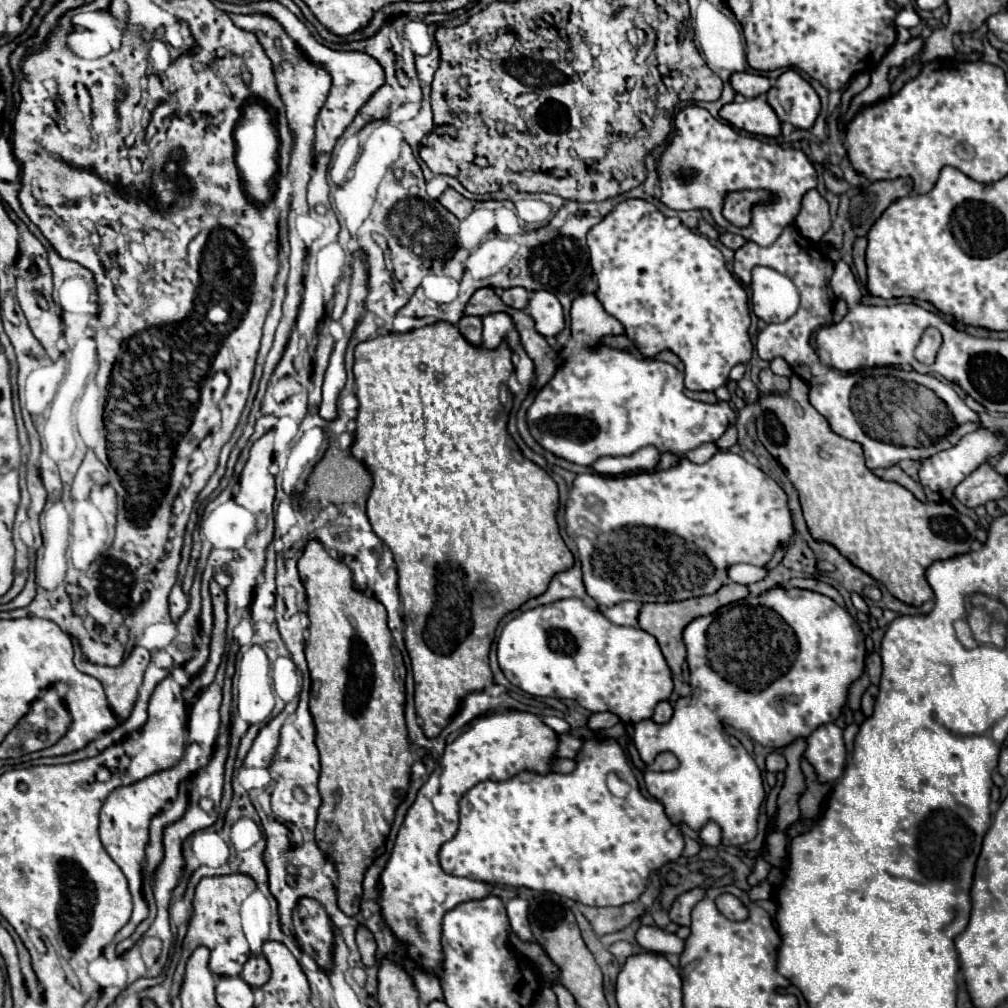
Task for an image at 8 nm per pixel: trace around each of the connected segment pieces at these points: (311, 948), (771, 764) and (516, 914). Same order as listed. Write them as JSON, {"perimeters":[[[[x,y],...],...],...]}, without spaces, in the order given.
{"perimeters":[[[[301,898],[293,910],[293,934],[299,938],[303,952],[307,952],[323,970],[333,968],[335,934],[327,914],[319,914],[321,904],[311,898]]],[[[771,752],[767,756],[765,764],[767,764],[767,772],[779,772],[779,770],[785,770],[785,766],[787,766],[787,762],[785,762],[781,752]]],[[[513,898],[505,906],[507,910],[507,920],[511,930],[523,940],[523,942],[533,942],[529,920],[527,920],[527,902],[523,898]]]]}

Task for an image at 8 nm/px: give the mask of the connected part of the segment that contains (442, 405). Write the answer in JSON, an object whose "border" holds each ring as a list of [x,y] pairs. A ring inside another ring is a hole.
{"border":[[[439,322],[439,324],[417,328],[405,334],[381,334],[373,340],[357,344],[353,372],[355,372],[355,384],[357,384],[355,394],[359,398],[359,414],[355,420],[357,428],[355,428],[355,442],[351,446],[351,452],[359,462],[365,464],[365,468],[373,476],[373,488],[367,500],[367,518],[371,522],[373,532],[379,536],[379,540],[385,542],[385,546],[393,552],[393,560],[397,564],[397,574],[399,574],[397,588],[403,600],[405,648],[409,652],[413,678],[415,678],[415,710],[417,710],[417,716],[421,718],[423,734],[427,738],[435,738],[449,724],[449,720],[453,718],[453,714],[457,712],[459,704],[463,702],[467,694],[483,690],[489,684],[493,684],[493,674],[489,668],[487,654],[489,654],[499,620],[505,614],[517,610],[529,598],[541,596],[547,590],[551,578],[571,568],[575,560],[559,534],[559,524],[555,516],[559,510],[557,484],[543,468],[539,468],[537,464],[521,456],[517,444],[507,432],[507,418],[513,406],[511,402],[513,396],[507,388],[503,388],[503,402],[499,400],[501,384],[505,386],[509,376],[513,374],[511,350],[507,342],[503,342],[495,350],[477,348],[477,346],[471,346],[453,324]]]}

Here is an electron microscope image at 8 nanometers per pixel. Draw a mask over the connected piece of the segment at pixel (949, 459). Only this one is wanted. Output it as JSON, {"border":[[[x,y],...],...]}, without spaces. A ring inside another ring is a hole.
{"border":[[[981,428],[977,432],[971,432],[971,434],[963,436],[961,442],[957,446],[953,446],[951,450],[939,452],[939,454],[931,456],[929,460],[923,460],[921,470],[919,470],[919,480],[921,480],[921,486],[925,490],[927,502],[949,502],[949,498],[953,496],[955,486],[959,482],[963,482],[973,470],[977,470],[985,460],[999,454],[1003,450],[1003,446],[1005,446],[1003,438],[997,438],[989,430]]]}

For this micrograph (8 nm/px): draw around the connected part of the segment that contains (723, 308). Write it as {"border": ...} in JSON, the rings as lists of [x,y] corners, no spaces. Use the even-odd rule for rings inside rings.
{"border":[[[625,200],[621,204],[617,204],[599,224],[595,224],[589,232],[587,232],[587,246],[589,246],[589,256],[591,256],[591,268],[593,268],[593,274],[597,276],[597,300],[605,306],[605,310],[615,316],[627,330],[627,336],[639,346],[641,354],[643,356],[655,356],[659,354],[661,350],[669,348],[671,352],[675,352],[683,366],[685,366],[685,388],[687,390],[693,390],[693,392],[715,392],[719,386],[727,386],[729,382],[729,372],[733,366],[737,364],[747,364],[751,360],[751,352],[754,350],[754,345],[749,340],[749,324],[751,324],[751,318],[749,318],[749,306],[747,306],[747,294],[743,290],[743,286],[739,284],[739,280],[733,278],[733,274],[725,268],[725,260],[723,260],[723,254],[713,246],[709,244],[709,240],[701,234],[695,234],[691,232],[687,226],[677,226],[675,230],[669,230],[665,226],[665,216],[655,208],[655,204],[647,202],[647,200]]]}

